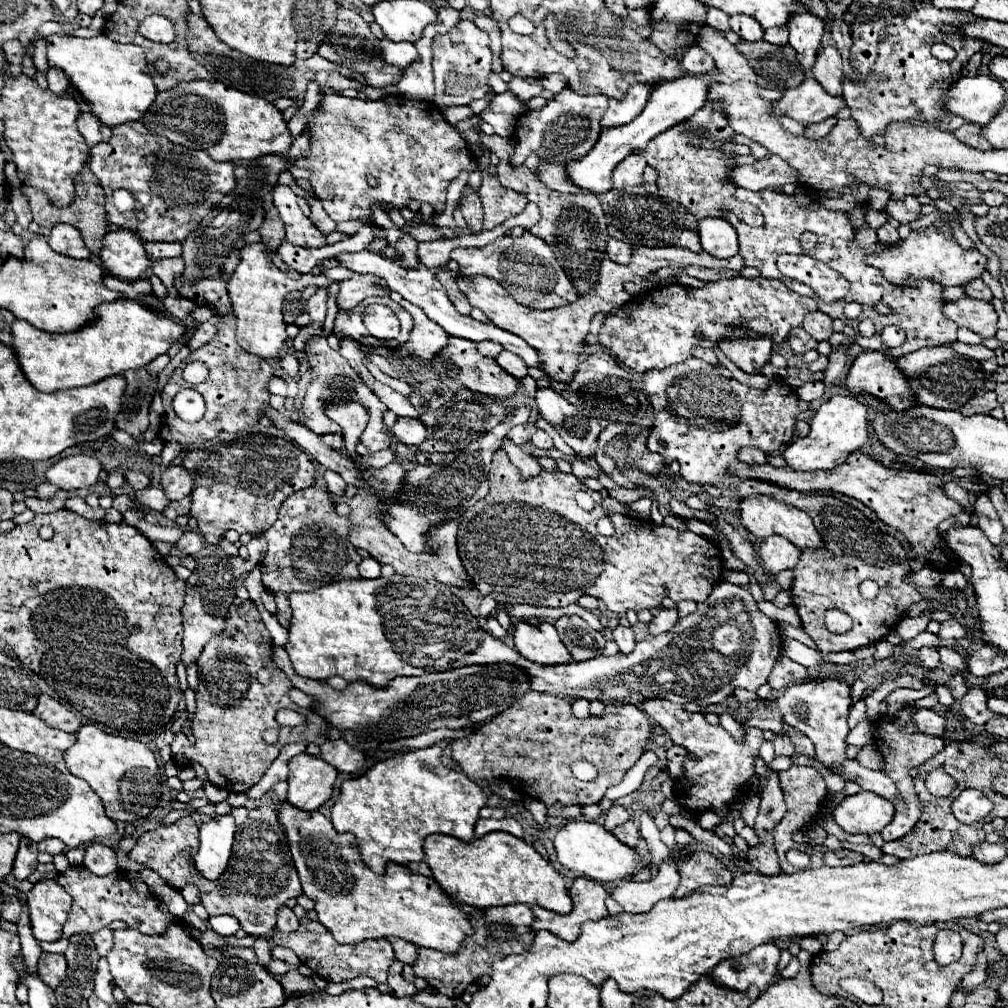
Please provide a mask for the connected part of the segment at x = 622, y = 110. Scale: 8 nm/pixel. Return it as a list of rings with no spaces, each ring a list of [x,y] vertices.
[[[633,84],[629,88],[629,92],[625,94],[625,98],[609,100],[609,110],[605,112],[601,126],[603,128],[623,126],[623,124],[629,124],[631,120],[635,120],[641,114],[641,110],[645,108],[645,102],[651,92],[653,92],[653,88],[649,88],[645,84]]]

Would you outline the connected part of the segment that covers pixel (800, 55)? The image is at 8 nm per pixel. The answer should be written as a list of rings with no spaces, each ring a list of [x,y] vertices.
[[[807,10],[797,12],[797,18],[789,22],[789,46],[797,52],[797,60],[803,70],[809,70],[821,48],[823,22],[813,18]]]

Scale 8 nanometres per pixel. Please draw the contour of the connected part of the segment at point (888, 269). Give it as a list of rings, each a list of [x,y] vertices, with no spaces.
[[[929,226],[921,232],[911,232],[909,238],[905,238],[897,248],[891,250],[875,250],[873,254],[865,256],[865,262],[873,268],[879,268],[885,278],[895,286],[909,286],[911,278],[929,278],[933,282],[939,282],[941,286],[961,286],[971,282],[973,278],[979,278],[987,266],[987,260],[977,250],[963,250],[957,246],[955,238],[951,236],[951,230],[937,230],[935,226]]]

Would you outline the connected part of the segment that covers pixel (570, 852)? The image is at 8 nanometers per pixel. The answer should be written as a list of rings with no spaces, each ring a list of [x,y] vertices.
[[[587,820],[585,822],[569,822],[557,830],[553,844],[555,844],[557,858],[565,868],[569,868],[585,878],[597,880],[597,882],[623,880],[627,874],[631,874],[639,866],[637,850],[619,842],[611,832],[607,832],[597,822],[587,822]]]

